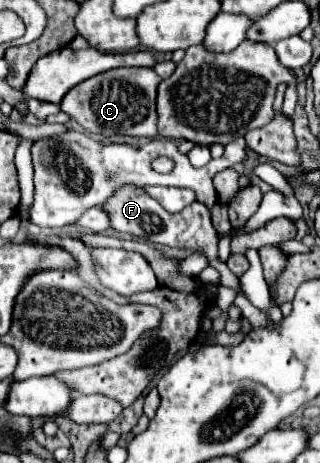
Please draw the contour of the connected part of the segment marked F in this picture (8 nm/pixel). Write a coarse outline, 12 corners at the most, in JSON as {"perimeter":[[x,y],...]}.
{"perimeter":[[124,185],[102,207],[112,229],[206,253],[222,285],[238,277],[218,261],[208,207],[168,213],[142,187]]}

